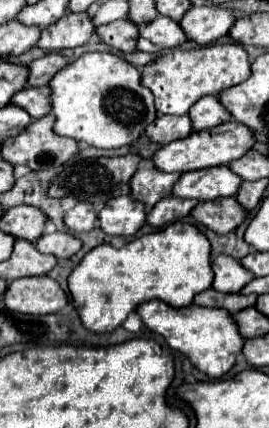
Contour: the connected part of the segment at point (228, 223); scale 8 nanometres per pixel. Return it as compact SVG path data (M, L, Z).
M227 197L227 199L197 203L195 209L191 211L191 215L195 221L205 225L207 229L211 229L219 235L225 235L225 233L237 229L245 221L247 211L237 203L235 197Z

